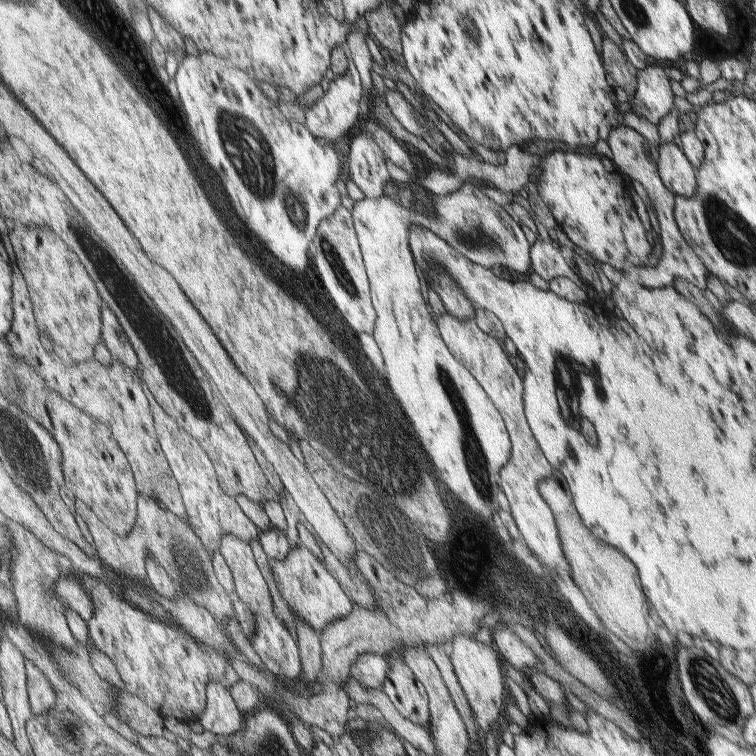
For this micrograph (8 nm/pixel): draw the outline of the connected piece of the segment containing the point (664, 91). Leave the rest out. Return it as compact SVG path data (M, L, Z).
M647 66L637 74L637 89L632 100L632 112L658 125L675 108L672 84L664 69Z

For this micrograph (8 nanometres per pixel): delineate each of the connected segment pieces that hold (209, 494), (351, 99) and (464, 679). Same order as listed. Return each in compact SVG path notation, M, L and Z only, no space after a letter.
M142 383L142 388L148 394L147 398L152 410L158 442L162 446L168 460L168 466L170 466L170 470L178 483L180 496L186 507L186 514L188 515L186 523L192 527L192 532L200 538L200 542L210 552L210 556L219 551L220 537L224 534L232 534L245 543L258 538L260 530L242 512L242 509L238 506L238 501L223 491L218 482L214 464L212 464L202 446L175 421L172 414L167 413L156 402L146 383Z
M349 58L348 70L329 82L329 88L325 91L324 96L316 100L314 105L305 107L305 123L308 124L308 128L317 139L327 138L331 142L336 142L339 138L344 138L350 132L351 127L358 122L360 101L364 98L361 78L354 62Z
M465 633L457 635L451 640L448 654L455 676L473 711L474 719L481 729L481 734L486 730L492 730L490 722L494 722L498 718L500 708L509 701L503 659L494 644L488 645L479 642L475 636L470 637Z

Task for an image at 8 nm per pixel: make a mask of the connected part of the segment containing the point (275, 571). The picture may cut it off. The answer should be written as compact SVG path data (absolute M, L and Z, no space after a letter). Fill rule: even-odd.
M302 544L292 546L286 560L270 559L269 563L274 582L280 590L280 596L288 604L293 618L294 616L302 618L306 624L312 626L314 632L320 634L320 632L326 631L334 621L346 617L346 614L353 610L348 596L342 590L343 586L336 582L336 577L332 576L322 566L322 562Z

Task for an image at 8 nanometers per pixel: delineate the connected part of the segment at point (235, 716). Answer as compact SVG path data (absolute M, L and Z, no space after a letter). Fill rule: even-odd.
M211 683L206 687L206 706L208 708L199 718L204 729L215 735L232 736L244 728L244 714L222 683Z

